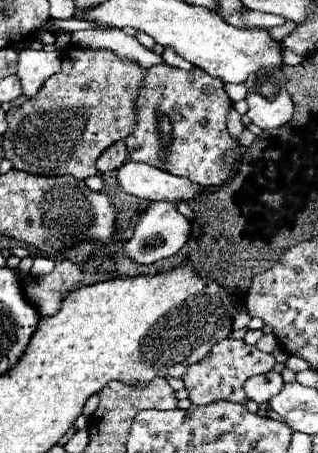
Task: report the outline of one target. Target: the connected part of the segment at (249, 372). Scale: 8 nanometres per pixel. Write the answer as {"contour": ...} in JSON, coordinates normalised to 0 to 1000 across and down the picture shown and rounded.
{"contour":[[[711,746],[704,755],[686,755],[660,781],[648,781],[648,790],[635,790],[629,799],[591,808],[591,821],[579,826],[579,848],[585,861],[597,865],[597,883],[616,896],[648,896],[673,883],[723,883],[723,887],[767,887],[774,870],[761,861],[761,848],[805,826],[830,826],[849,821],[862,812],[868,795],[855,781],[830,781],[818,777],[805,764],[774,759],[767,751],[736,751],[736,746]]]}

